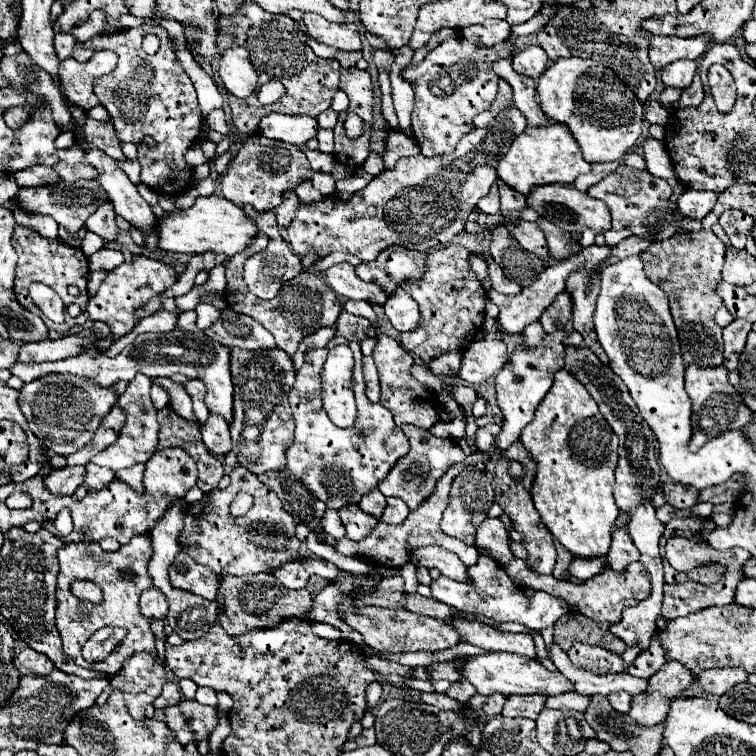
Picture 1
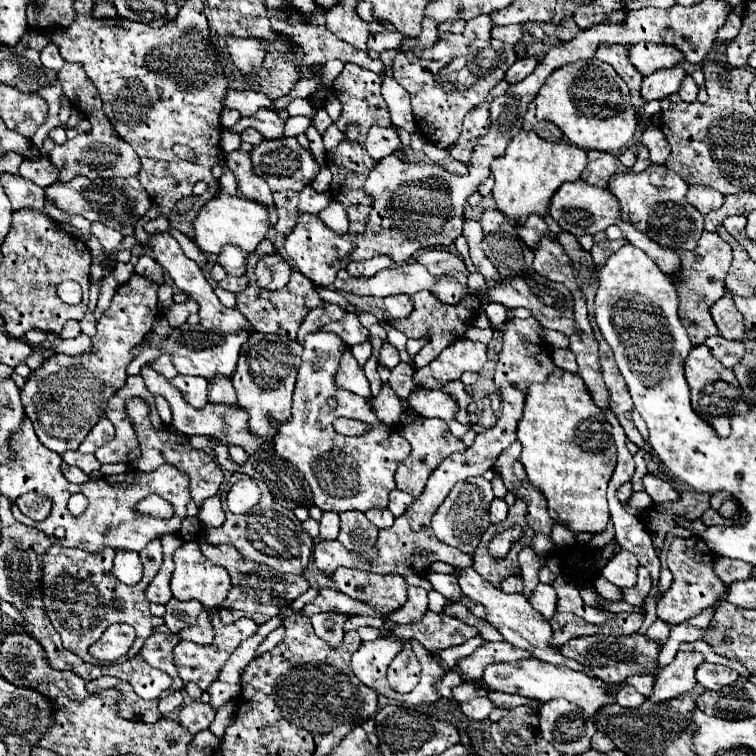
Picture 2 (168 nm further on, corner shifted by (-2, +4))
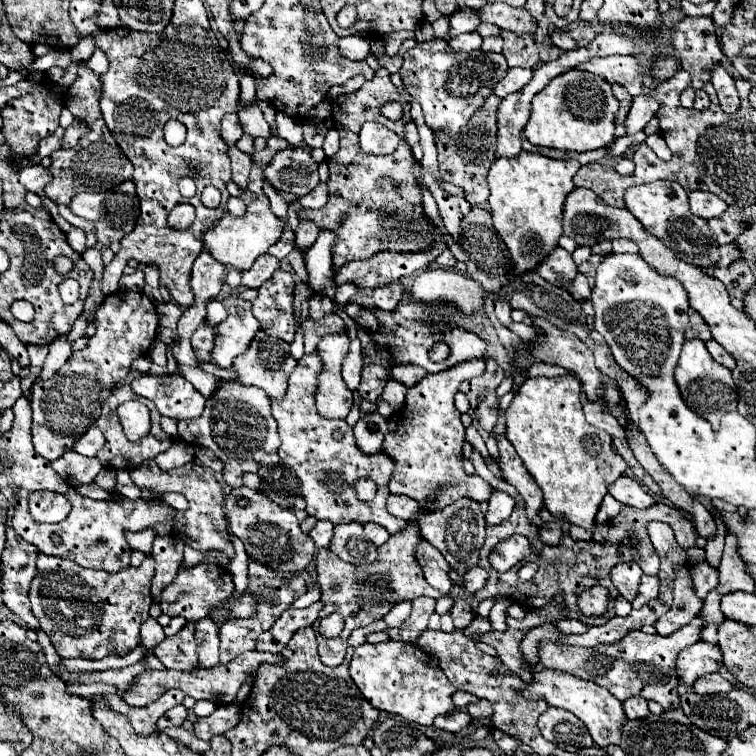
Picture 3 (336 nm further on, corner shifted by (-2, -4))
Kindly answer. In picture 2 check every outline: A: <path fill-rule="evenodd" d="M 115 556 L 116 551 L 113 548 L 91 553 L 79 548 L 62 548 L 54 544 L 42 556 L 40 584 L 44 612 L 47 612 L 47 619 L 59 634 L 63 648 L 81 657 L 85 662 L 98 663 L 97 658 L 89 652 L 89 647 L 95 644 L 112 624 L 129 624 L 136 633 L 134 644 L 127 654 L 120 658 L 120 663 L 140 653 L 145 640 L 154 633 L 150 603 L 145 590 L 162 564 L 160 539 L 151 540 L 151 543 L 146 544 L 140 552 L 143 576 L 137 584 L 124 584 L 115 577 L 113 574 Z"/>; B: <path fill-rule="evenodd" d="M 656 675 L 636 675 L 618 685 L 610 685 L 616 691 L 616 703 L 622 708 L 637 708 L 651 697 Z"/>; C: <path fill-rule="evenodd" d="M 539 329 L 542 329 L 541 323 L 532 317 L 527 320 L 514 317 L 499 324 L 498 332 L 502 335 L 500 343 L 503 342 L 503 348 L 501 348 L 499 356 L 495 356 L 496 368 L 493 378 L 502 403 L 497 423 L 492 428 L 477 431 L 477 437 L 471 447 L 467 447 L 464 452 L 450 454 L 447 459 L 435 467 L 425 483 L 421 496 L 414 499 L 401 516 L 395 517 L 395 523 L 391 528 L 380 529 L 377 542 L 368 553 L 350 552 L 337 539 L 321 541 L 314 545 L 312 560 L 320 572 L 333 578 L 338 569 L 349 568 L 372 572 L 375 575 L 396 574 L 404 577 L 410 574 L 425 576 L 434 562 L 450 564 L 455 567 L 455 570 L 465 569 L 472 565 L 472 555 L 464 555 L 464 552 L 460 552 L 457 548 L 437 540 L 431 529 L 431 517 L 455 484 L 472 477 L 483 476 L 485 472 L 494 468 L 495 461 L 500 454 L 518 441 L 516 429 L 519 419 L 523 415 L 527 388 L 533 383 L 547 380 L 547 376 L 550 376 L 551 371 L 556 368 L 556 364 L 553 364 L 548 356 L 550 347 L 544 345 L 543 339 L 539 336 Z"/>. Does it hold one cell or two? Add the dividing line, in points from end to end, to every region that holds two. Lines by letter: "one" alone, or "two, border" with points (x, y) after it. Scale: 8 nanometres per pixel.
A: one
B: two, border (616, 691), (625, 684), (632, 685), (647, 697)
C: one

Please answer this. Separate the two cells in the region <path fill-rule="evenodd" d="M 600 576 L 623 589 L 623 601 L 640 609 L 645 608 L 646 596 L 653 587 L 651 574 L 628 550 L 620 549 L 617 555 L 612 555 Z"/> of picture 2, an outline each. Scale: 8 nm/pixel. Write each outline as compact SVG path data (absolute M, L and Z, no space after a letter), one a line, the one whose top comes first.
M620 549L617 555L612 555L612 558L608 559L600 576L604 576L606 580L621 589L632 588L637 584L639 566L635 555L628 550Z
M640 565L638 568L637 584L632 588L623 589L623 601L628 602L631 606L643 609L645 608L646 596L648 596L652 587L649 569Z

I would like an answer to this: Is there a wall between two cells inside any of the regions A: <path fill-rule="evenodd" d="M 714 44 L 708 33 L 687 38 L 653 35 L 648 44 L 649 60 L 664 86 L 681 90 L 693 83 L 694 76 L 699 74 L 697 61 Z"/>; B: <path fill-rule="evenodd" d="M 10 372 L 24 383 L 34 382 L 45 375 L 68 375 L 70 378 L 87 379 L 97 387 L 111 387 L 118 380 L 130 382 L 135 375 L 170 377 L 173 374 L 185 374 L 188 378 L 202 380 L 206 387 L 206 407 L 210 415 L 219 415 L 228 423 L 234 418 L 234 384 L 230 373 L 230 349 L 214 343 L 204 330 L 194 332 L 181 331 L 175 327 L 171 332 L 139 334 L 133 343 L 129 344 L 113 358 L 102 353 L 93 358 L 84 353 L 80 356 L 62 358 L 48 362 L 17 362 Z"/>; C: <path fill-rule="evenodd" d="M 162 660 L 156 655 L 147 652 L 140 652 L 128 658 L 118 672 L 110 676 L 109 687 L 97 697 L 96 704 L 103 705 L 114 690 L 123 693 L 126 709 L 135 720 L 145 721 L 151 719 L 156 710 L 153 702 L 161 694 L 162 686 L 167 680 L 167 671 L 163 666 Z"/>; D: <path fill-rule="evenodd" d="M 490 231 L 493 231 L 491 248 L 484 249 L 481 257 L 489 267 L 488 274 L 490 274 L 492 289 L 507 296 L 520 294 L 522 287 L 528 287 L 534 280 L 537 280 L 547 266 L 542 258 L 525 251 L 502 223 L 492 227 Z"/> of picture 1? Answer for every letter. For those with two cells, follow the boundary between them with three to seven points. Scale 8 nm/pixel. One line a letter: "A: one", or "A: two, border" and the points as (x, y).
A: two, border (696, 62), (689, 58), (676, 59), (658, 71)
B: one
C: one
D: two, border (488, 249), (489, 254), (501, 271), (521, 287)

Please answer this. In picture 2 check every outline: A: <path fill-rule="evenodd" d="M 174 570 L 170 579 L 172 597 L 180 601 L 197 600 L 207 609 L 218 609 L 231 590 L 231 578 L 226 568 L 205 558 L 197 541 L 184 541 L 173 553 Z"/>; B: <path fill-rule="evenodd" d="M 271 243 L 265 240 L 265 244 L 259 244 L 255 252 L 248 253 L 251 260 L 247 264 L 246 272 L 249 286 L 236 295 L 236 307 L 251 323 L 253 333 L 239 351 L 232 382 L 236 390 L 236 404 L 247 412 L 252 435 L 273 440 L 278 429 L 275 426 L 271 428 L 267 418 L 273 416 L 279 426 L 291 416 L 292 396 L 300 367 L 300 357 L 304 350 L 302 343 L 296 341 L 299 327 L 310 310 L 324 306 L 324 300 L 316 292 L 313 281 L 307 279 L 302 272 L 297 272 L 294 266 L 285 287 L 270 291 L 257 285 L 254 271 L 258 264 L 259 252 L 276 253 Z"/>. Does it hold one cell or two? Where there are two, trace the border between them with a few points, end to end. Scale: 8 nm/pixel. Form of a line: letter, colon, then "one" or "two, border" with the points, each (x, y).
A: one
B: two, border (253, 331), (284, 334), (295, 341)

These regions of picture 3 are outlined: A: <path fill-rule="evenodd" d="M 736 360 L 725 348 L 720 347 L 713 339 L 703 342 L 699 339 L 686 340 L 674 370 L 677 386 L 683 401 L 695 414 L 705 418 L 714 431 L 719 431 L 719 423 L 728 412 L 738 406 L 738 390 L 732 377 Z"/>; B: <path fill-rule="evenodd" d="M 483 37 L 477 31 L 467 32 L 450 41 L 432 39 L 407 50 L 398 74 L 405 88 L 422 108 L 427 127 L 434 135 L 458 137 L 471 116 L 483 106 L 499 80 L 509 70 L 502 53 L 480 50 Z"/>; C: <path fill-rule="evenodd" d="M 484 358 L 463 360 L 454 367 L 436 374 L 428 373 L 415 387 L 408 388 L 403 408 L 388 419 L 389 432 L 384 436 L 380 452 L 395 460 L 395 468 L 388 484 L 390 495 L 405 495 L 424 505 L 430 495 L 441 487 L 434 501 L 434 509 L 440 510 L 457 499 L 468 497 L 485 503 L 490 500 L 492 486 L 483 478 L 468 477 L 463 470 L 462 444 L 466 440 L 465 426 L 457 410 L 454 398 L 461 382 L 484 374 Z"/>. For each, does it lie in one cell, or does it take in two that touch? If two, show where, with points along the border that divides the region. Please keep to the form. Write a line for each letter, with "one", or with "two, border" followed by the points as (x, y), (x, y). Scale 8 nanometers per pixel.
A: two, border (706, 342), (706, 350), (731, 371)
B: two, border (448, 41), (448, 45), (454, 51), (468, 52), (479, 49)
C: one

